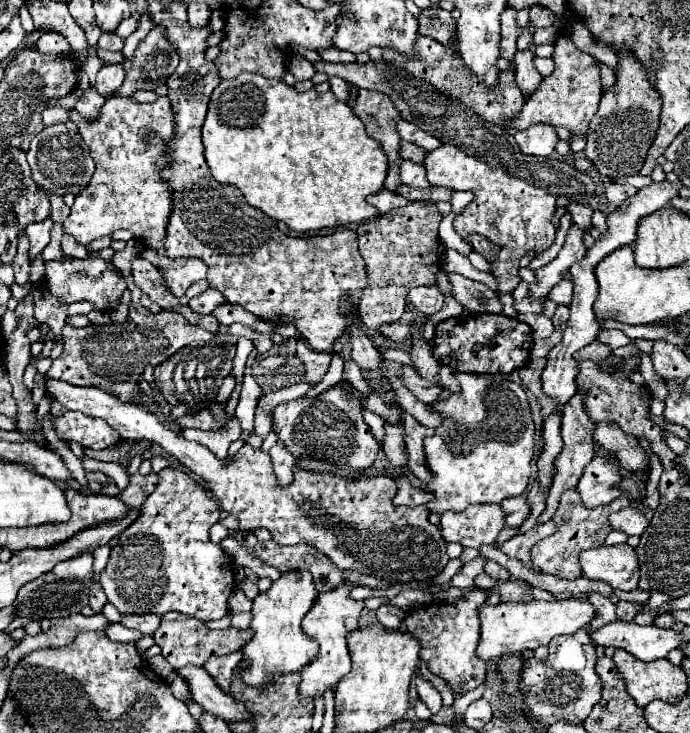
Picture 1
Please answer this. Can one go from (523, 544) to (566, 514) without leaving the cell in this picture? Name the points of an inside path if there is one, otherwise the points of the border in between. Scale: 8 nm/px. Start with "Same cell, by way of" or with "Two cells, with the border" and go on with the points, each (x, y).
Two cells, with the border (537, 571), (531, 559), (532, 548), (540, 540), (556, 532), (558, 525), (553, 519)

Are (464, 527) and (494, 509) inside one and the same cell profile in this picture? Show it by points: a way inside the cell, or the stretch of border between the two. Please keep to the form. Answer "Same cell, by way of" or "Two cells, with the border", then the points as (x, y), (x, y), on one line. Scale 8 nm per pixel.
Same cell, by way of (478, 522)

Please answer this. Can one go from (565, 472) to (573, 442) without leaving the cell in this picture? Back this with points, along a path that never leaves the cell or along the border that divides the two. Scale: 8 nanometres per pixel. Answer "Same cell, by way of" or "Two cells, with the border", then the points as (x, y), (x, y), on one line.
Same cell, by way of (565, 469)

